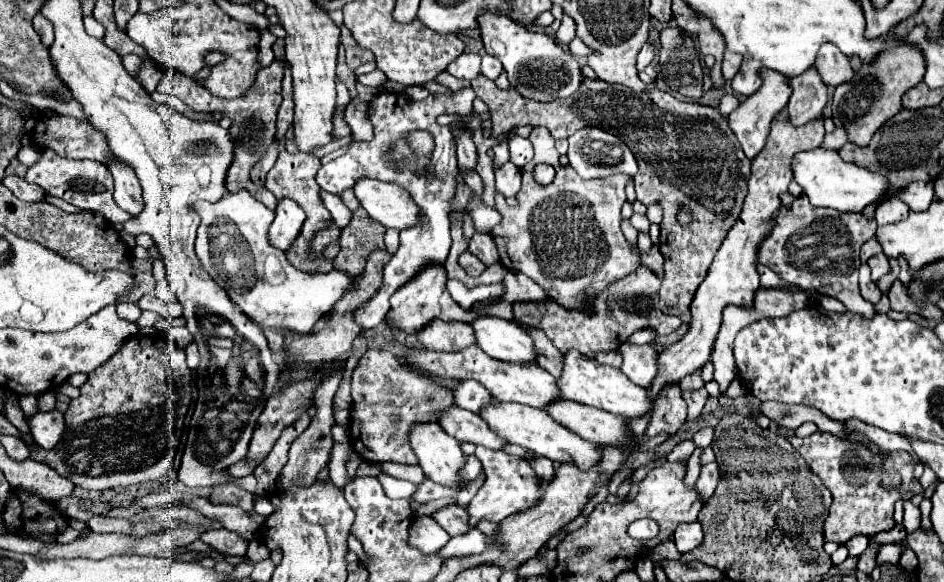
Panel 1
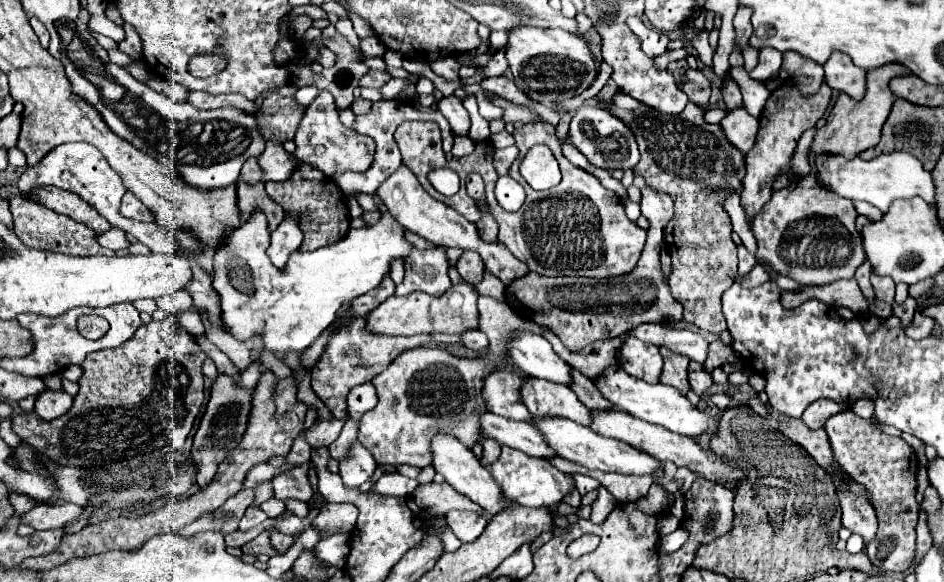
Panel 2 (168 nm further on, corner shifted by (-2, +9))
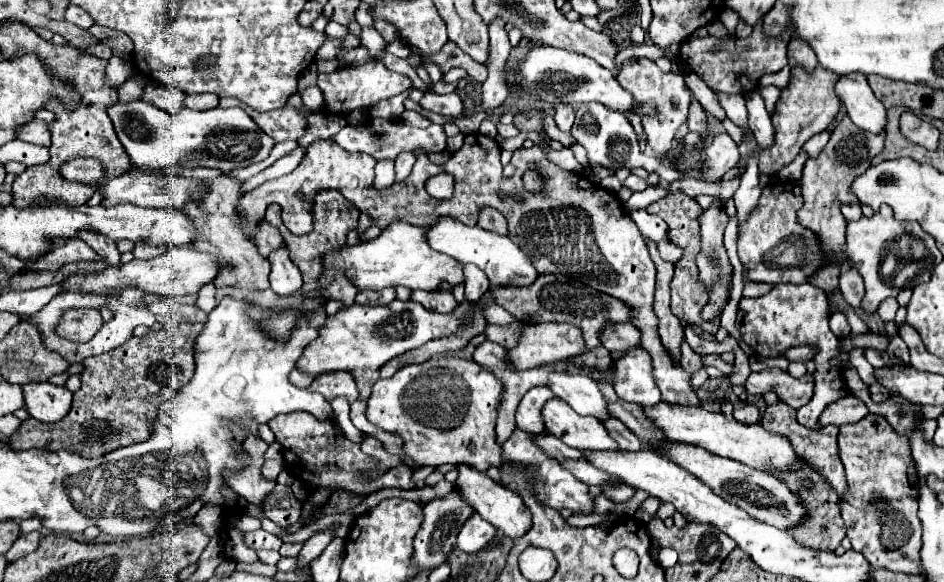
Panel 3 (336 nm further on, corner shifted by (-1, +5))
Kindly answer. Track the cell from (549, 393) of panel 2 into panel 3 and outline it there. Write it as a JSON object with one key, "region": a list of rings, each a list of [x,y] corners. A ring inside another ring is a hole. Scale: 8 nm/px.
{"region":[[[552,398],[544,404],[542,418],[546,422],[546,430],[570,448],[580,452],[618,450],[618,444],[608,436],[604,424],[596,422],[592,416],[578,416],[560,398]]]}

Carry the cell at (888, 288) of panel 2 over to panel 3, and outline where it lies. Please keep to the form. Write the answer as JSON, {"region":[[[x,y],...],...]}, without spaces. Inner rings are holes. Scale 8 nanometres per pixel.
{"region":[[[888,298],[888,300],[884,300],[884,302],[880,304],[880,308],[878,308],[878,316],[880,316],[884,322],[892,322],[896,310],[898,310],[898,302],[896,302],[894,298]]]}

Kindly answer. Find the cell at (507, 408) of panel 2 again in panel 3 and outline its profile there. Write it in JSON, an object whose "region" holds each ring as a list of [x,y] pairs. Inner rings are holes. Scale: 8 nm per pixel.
{"region":[[[544,386],[532,388],[518,406],[518,412],[516,412],[518,428],[524,428],[526,432],[532,432],[532,434],[544,432],[546,428],[542,420],[542,408],[550,398],[554,398],[550,388],[544,388]]]}

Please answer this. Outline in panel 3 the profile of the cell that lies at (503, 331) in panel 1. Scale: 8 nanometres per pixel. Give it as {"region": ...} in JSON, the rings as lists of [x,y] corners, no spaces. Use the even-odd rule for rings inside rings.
{"region":[[[552,372],[550,374],[552,392],[568,402],[580,416],[592,416],[600,422],[612,418],[608,404],[598,390],[598,384],[588,376],[574,376],[568,372]]]}

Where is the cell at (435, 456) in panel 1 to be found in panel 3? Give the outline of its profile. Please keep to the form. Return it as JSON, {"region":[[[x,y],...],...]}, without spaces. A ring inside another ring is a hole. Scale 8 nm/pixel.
{"region":[[[458,466],[458,488],[464,494],[464,500],[488,522],[492,522],[504,536],[518,538],[524,536],[532,528],[532,514],[528,506],[522,502],[522,498],[512,492],[510,488],[504,488],[502,484],[490,480],[486,474],[480,474],[476,468],[470,466]]]}

